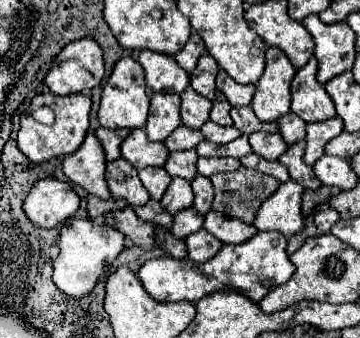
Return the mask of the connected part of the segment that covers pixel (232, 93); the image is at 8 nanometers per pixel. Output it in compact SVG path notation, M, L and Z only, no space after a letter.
M219 70L217 90L221 90L227 96L231 106L249 106L255 86L253 84L235 84L235 80L231 80L225 70Z

